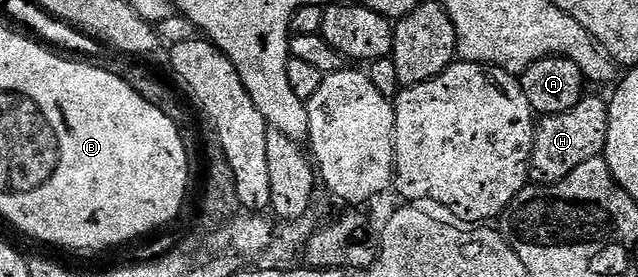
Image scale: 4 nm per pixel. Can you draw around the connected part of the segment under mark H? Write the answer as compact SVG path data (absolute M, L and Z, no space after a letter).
M583 96L580 104L563 114L547 114L535 125L534 147L530 153L531 183L539 186L555 186L573 170L588 160L599 157L605 151L608 136L610 108L607 99Z

